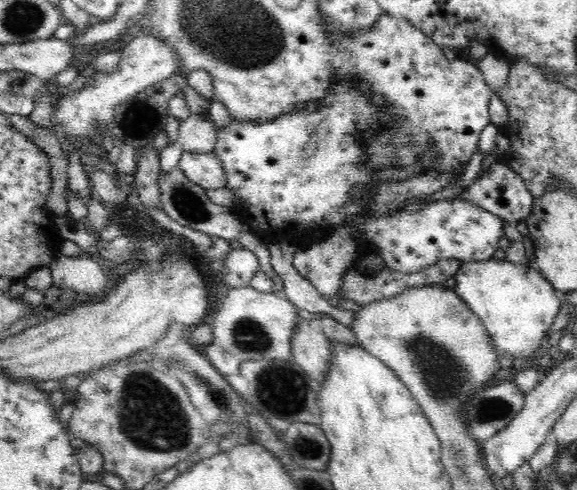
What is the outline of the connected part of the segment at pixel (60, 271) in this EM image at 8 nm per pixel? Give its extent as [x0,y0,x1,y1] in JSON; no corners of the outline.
[47,253,111,299]

